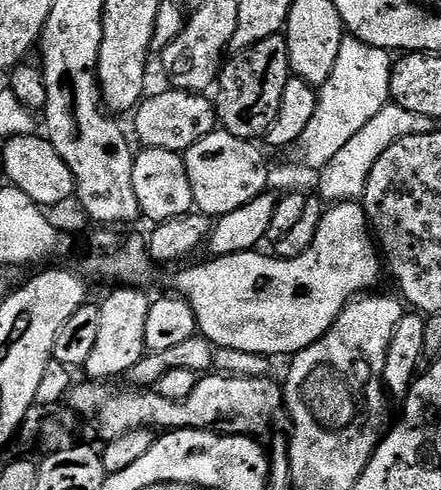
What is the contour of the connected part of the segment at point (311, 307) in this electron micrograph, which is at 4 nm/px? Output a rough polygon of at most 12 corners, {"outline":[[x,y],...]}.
{"outline":[[364,208],[174,279],[217,349],[311,347],[383,261]]}

